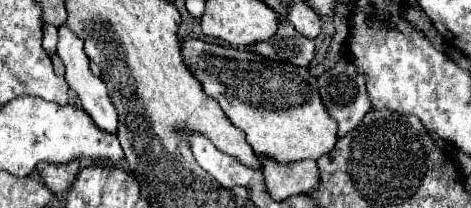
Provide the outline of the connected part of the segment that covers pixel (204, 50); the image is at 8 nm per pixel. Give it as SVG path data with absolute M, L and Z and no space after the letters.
M182 40L182 58L188 66L188 70L198 78L202 84L202 90L214 98L220 108L226 112L230 122L244 130L246 142L250 148L260 156L270 156L278 162L298 162L298 160L318 160L320 156L328 154L336 144L336 122L326 114L326 108L322 106L316 78L308 72L308 68L292 66L286 62L276 62L262 58L260 54L252 50L240 50L232 46L218 46L208 44L202 40Z

